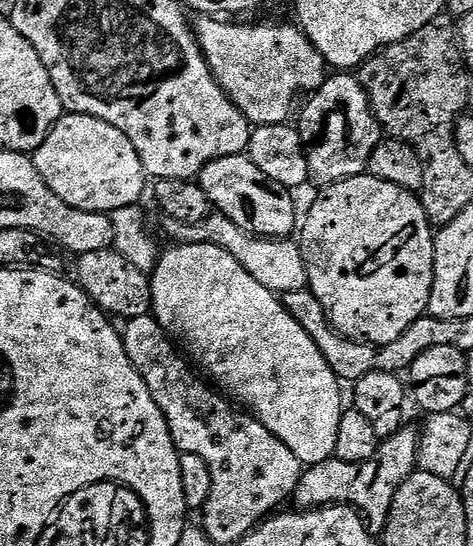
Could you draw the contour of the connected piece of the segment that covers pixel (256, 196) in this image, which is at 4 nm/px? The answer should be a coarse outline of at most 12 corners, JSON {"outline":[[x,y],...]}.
{"outline":[[248,155],[201,171],[210,205],[268,240],[299,228],[294,193]]}

